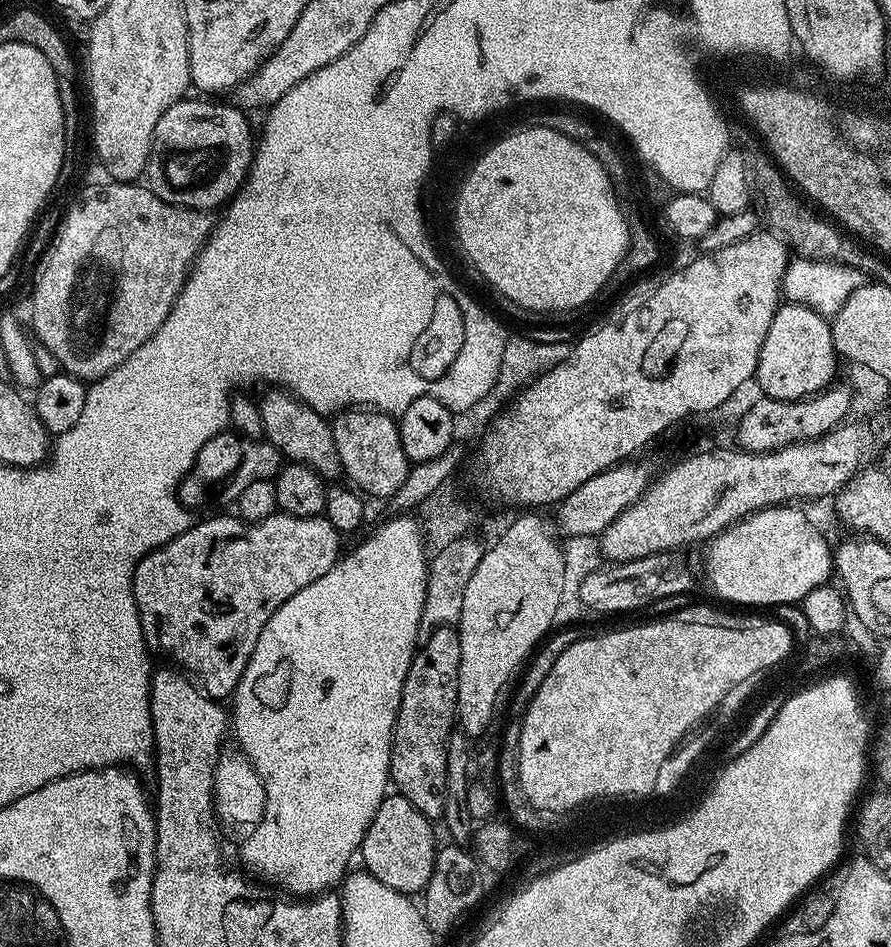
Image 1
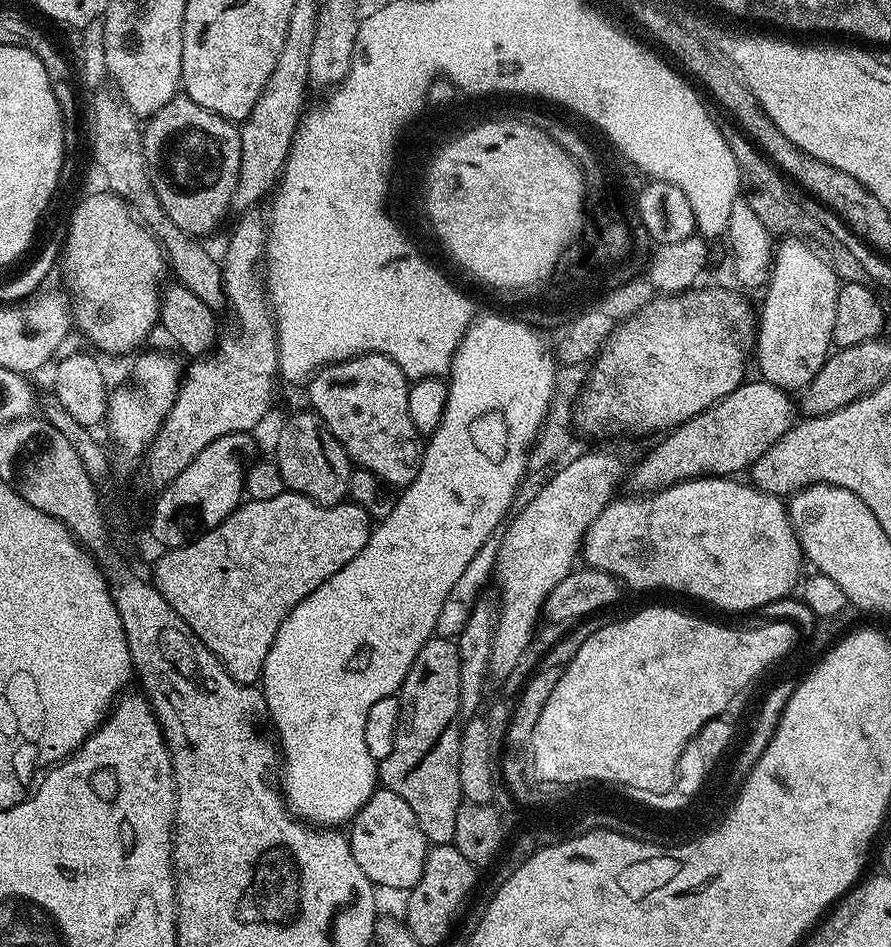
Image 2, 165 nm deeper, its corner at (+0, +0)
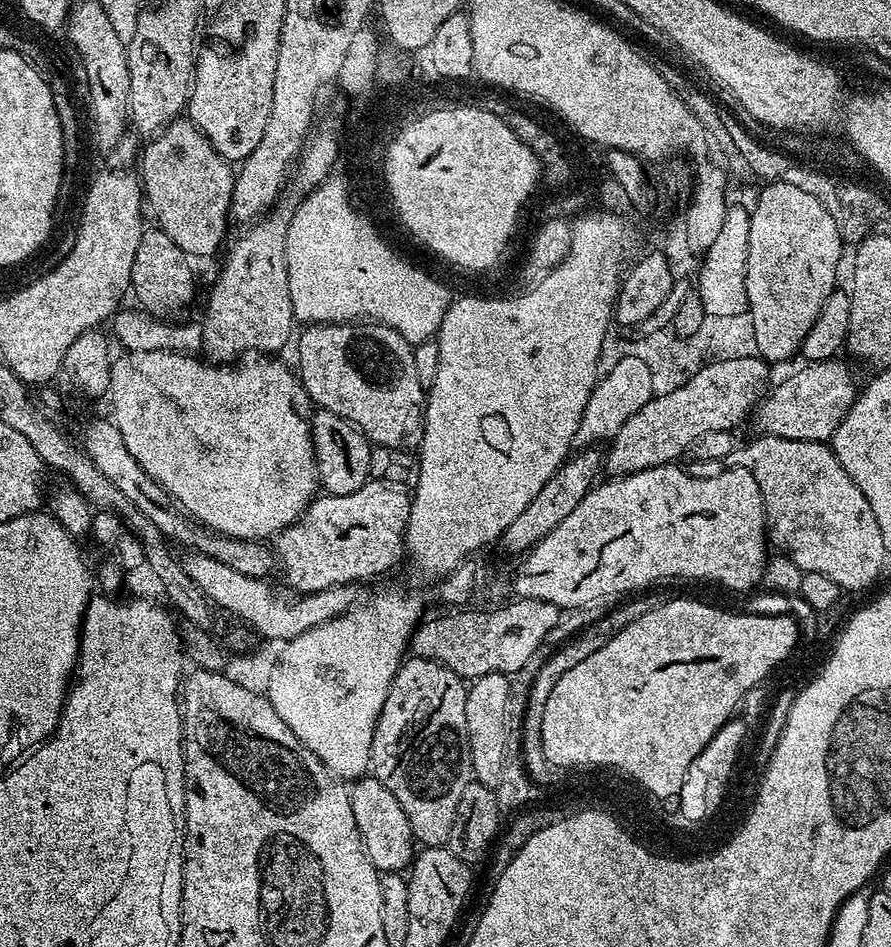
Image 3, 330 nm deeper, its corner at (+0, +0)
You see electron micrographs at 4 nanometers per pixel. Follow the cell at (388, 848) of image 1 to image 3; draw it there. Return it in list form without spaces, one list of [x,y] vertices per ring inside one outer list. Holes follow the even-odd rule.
[[[365,774],[348,788],[350,810],[354,810],[354,822],[358,826],[358,834],[362,838],[362,846],[377,872],[403,873],[414,859],[414,841],[410,830],[410,818],[402,806],[398,806],[398,798],[382,786],[375,776]]]

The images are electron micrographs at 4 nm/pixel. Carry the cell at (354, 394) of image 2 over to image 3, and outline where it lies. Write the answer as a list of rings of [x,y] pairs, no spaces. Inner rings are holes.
[[[375,322],[342,324],[309,324],[296,344],[295,371],[309,401],[316,408],[330,410],[350,422],[377,448],[393,448],[399,452],[416,450],[424,439],[424,405],[426,390],[414,366],[413,345],[398,330]]]

